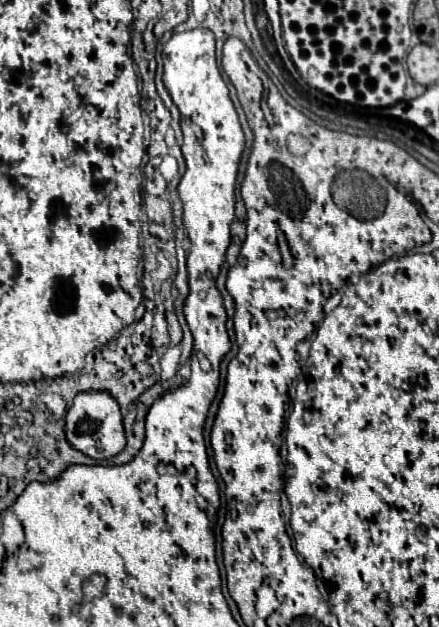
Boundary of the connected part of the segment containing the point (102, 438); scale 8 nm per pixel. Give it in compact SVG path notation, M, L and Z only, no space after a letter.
M81 392L65 416L65 438L69 446L93 460L107 460L125 448L121 410L107 392Z

